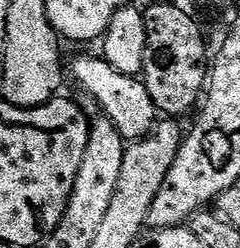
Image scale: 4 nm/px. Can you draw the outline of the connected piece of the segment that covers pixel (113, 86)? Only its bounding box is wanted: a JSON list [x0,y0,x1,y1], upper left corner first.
[69,54,157,143]

